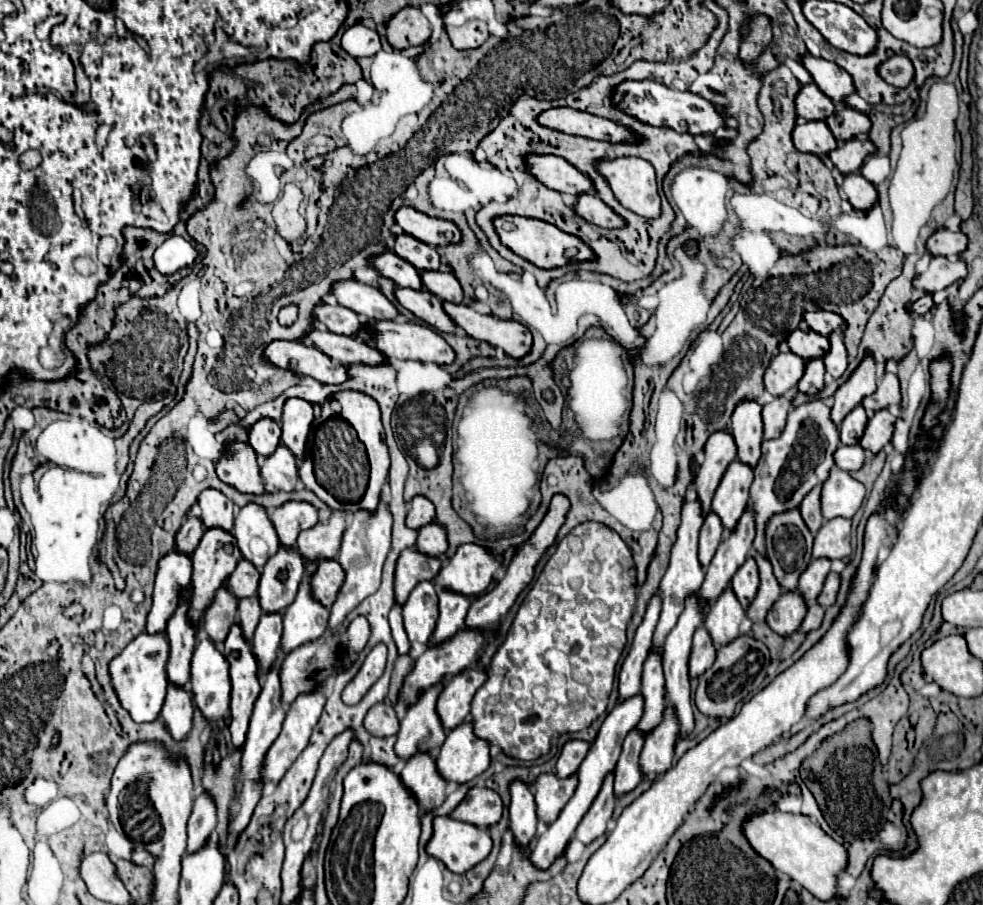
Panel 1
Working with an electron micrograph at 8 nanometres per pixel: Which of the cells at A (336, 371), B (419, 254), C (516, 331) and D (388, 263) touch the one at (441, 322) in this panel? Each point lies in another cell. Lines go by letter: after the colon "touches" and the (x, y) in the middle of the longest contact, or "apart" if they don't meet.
A: apart
B: apart
C: touches (449, 316)
D: touches (410, 287)

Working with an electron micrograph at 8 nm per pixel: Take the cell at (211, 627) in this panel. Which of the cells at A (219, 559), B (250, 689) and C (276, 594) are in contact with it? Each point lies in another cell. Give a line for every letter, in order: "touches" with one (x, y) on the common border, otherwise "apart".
A: touches (209, 607)
B: touches (228, 633)
C: apart

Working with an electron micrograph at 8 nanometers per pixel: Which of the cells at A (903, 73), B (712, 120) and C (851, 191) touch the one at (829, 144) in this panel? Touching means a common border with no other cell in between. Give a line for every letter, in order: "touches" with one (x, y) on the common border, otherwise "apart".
A: apart
B: apart
C: apart

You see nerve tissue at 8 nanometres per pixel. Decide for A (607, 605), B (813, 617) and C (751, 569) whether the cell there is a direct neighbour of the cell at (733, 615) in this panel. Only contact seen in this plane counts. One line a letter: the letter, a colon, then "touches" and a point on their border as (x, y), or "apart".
A: apart
B: apart
C: touches (737, 598)

